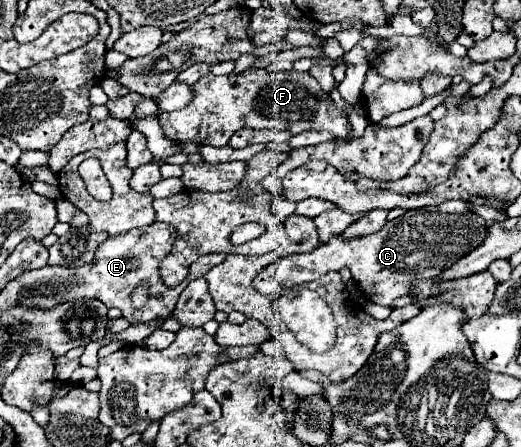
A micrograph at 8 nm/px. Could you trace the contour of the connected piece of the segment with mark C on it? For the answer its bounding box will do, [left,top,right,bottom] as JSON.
[253,201,487,307]

